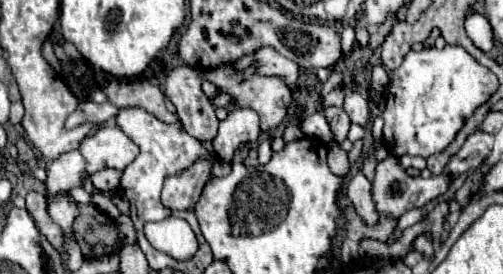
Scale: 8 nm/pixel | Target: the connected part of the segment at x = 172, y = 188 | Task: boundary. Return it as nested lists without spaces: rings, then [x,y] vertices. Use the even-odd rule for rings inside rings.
[[[206,161],[196,163],[178,177],[170,177],[162,189],[162,203],[170,209],[192,209],[208,181],[210,165]]]

